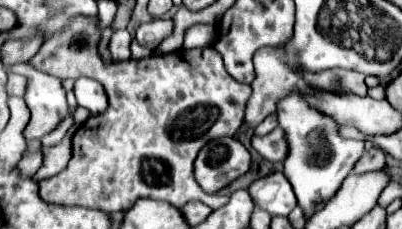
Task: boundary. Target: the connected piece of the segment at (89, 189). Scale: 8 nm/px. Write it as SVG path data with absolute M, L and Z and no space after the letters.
M75 17L71 21L71 27L63 33L57 33L57 35L51 35L45 39L43 47L39 49L39 53L29 61L35 69L47 73L47 75L53 75L53 77L59 77L59 79L77 79L77 77L91 77L95 81L101 81L101 85L105 87L107 95L109 95L109 109L101 115L95 115L95 117L89 117L83 127L77 129L75 137L73 137L73 157L67 165L67 169L63 169L59 175L55 177L49 177L49 179L43 179L39 181L39 195L45 203L53 203L53 205L65 205L65 207L93 207L93 209L103 209L107 213L115 213L115 211L127 211L131 209L131 205L135 205L137 199L159 199L159 201L167 201L175 207L183 207L185 203L189 201L203 201L207 203L211 209L219 209L221 205L225 205L229 201L229 197L223 197L223 195L207 195L201 191L201 187L197 185L195 177L193 177L193 161L197 157L197 151L209 141L209 139L215 139L215 137L221 137L221 135L235 135L239 131L239 121L243 119L243 105L247 103L247 97L251 95L251 87L247 83L239 83L235 81L223 67L223 59L219 57L219 53L213 49L213 47L201 47L201 49L179 49L179 51L173 51L173 53L167 53L167 55L151 55L151 57L145 57L145 59L129 59L129 61L119 61L119 63L111 63L111 65L105 65L99 57L99 51L97 51L97 45L99 45L99 39L101 39L101 33L97 31L97 19L95 21L83 21L83 17Z

